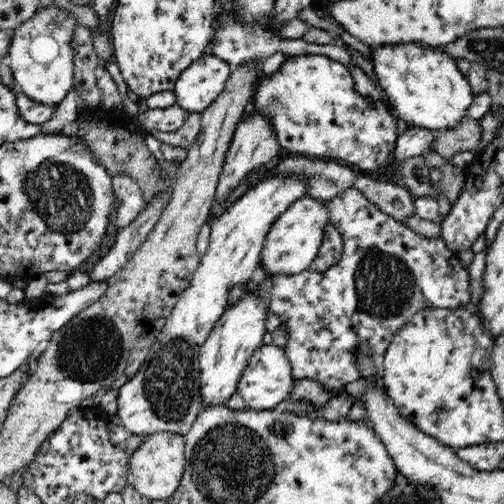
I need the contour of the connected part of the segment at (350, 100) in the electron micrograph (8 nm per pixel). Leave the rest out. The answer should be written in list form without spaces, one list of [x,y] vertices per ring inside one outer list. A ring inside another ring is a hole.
[[[321,54],[284,55],[279,68],[271,74],[260,76],[252,94],[253,109],[249,118],[262,115],[270,121],[270,127],[276,135],[279,153],[301,156],[330,156],[332,160],[348,162],[359,166],[361,173],[374,174],[385,159],[394,151],[396,122],[382,101],[370,103],[355,89],[355,80],[348,66]]]

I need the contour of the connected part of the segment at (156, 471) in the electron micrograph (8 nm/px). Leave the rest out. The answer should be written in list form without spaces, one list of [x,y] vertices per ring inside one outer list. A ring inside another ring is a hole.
[[[158,432],[143,437],[143,442],[129,456],[129,484],[146,499],[167,500],[180,487],[184,474],[184,440],[182,435]]]

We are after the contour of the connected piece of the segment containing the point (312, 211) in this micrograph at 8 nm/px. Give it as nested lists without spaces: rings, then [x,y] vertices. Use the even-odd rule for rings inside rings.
[[[304,198],[293,202],[269,228],[261,254],[261,266],[270,274],[298,274],[309,268],[318,256],[326,227],[332,225],[326,201],[317,198]]]

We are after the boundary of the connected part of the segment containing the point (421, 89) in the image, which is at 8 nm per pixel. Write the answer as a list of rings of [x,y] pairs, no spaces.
[[[416,43],[406,46],[396,46],[394,50],[376,49],[373,67],[380,86],[384,89],[391,104],[391,108],[398,112],[398,116],[410,127],[418,127],[438,133],[457,127],[466,117],[472,106],[474,94],[466,74],[458,68],[457,62],[439,47],[423,47]]]

